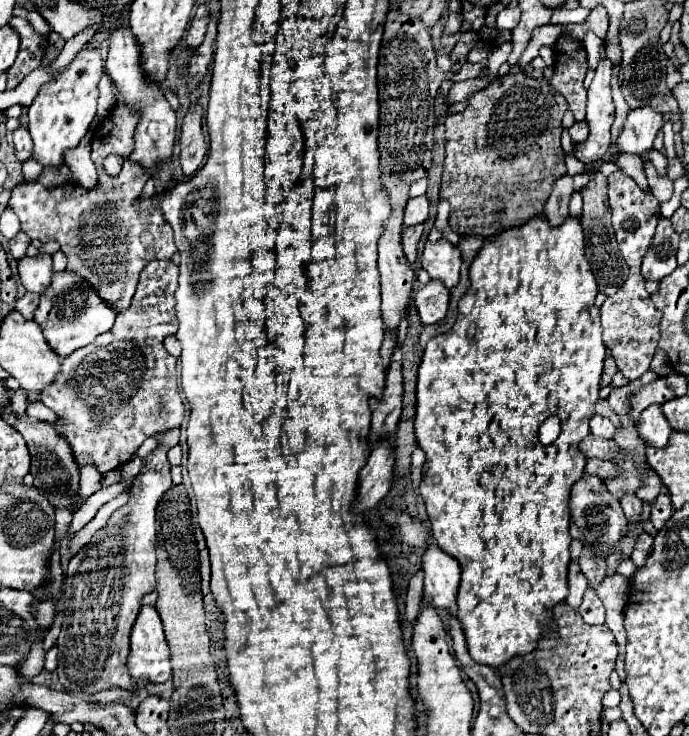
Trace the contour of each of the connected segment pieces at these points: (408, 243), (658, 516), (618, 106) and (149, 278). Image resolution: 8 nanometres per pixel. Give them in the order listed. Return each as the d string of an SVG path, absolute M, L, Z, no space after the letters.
M415 225L403 231L403 253L409 263L415 263L417 259L417 243L421 239L421 233L423 233L423 225Z
M663 485L661 493L655 499L655 505L651 509L651 521L653 521L655 529L663 529L663 523L669 521L671 513L673 513L673 507L671 507L671 501L669 501L669 493L667 493L667 489Z
M619 64L617 67L612 68L611 95L615 104L615 121L611 127L611 146L616 144L617 135L621 132L623 122L630 112L630 108L628 107L621 91L621 81L619 78L621 67L622 66Z
M149 261L149 265L141 271L131 307L117 315L113 329L105 335L99 335L91 345L81 347L79 351L61 359L61 371L55 375L55 381L41 391L41 401L59 417L57 433L69 441L79 467L95 465L99 473L113 471L127 463L147 437L157 431L167 431L181 425L185 409L177 389L177 359L163 347L163 339L177 333L173 297L177 289L177 277L179 267L173 261Z

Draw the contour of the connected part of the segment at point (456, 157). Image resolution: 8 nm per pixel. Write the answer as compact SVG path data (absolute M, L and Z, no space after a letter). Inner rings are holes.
M525 73L497 77L489 87L477 91L467 109L449 115L445 121L445 165L441 177L441 199L451 203L449 225L461 235L493 237L503 229L523 225L533 215L543 215L551 185L567 175L565 155L561 149L561 119L567 111L567 101L551 89L549 81L537 81Z

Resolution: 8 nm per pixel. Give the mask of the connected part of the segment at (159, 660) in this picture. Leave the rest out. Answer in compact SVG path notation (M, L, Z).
M143 605L131 631L129 673L135 681L165 683L171 677L169 647L155 607Z

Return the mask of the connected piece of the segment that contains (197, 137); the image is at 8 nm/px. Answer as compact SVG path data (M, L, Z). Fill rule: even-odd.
M191 105L185 119L183 119L183 127L181 127L179 161L181 161L183 173L189 175L189 177L195 175L201 169L205 155L207 155L201 117L203 117L201 105Z

